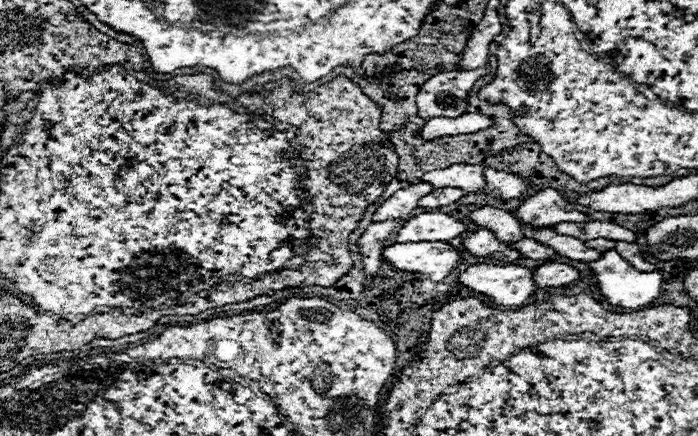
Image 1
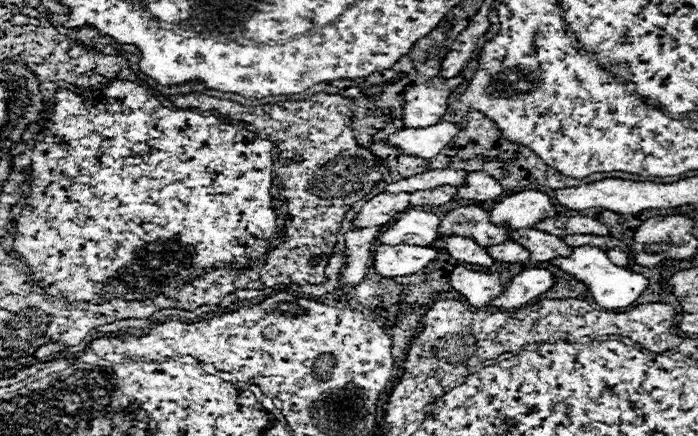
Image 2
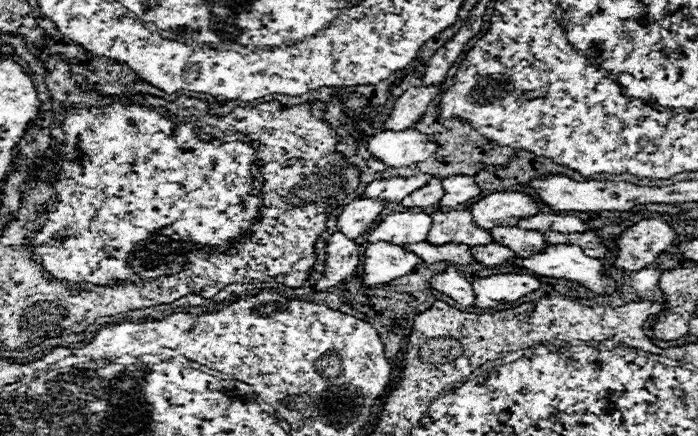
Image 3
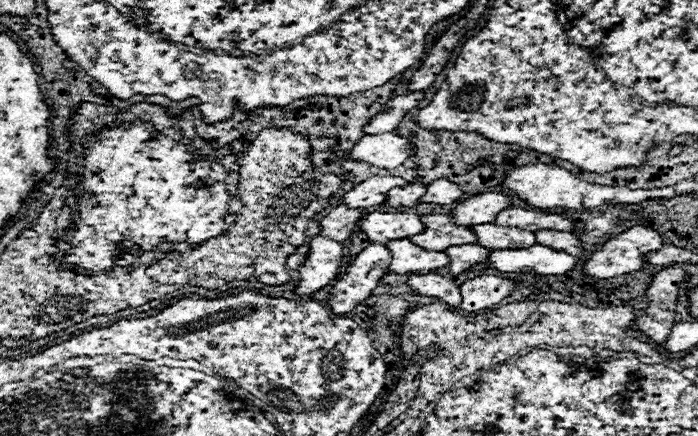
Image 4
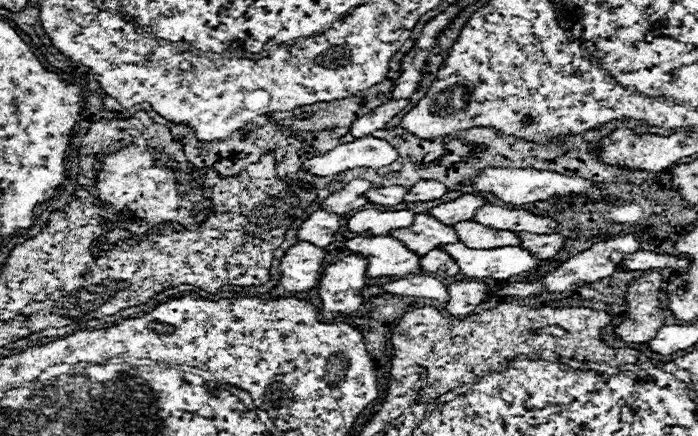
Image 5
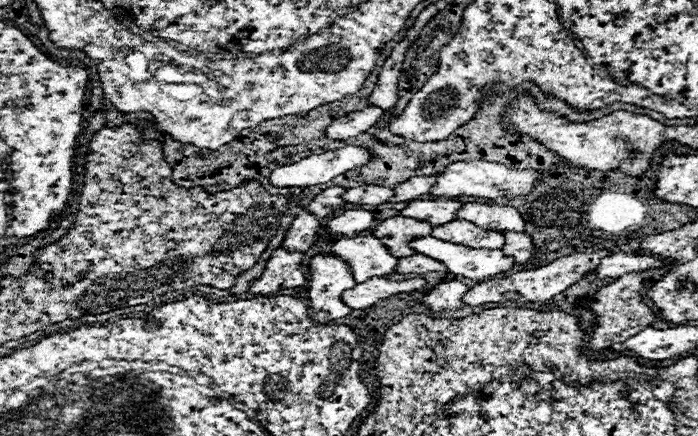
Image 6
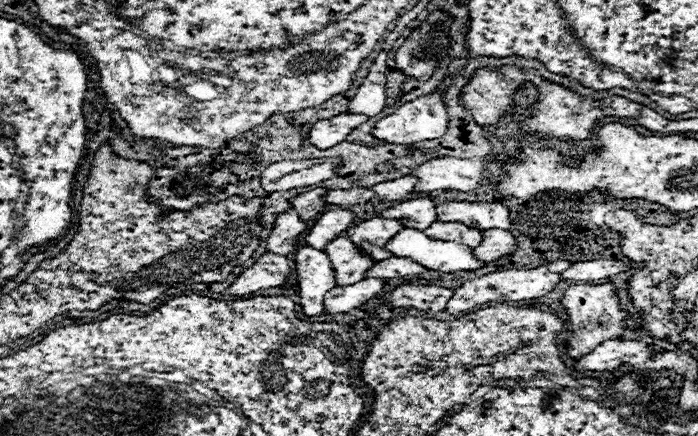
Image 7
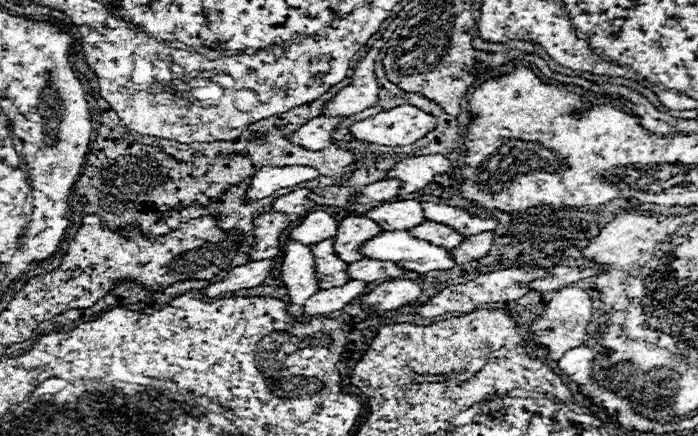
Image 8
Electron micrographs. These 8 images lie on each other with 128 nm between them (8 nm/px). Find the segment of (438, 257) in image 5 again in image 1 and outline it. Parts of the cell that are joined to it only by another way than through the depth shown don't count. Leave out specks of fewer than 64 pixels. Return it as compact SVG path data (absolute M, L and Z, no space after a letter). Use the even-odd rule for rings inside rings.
M524 238L516 244L510 244L510 248L522 252L524 258L532 258L532 260L552 260L556 256L554 250L546 248L546 244L534 240L534 238Z

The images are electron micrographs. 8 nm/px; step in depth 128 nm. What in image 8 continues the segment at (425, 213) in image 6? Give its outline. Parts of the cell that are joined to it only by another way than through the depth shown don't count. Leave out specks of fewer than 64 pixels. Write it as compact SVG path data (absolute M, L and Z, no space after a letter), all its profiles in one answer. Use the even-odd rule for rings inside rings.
M398 200L398 202L386 202L368 214L364 214L372 220L376 220L382 228L414 228L416 224L424 224L424 210L422 202L418 200Z

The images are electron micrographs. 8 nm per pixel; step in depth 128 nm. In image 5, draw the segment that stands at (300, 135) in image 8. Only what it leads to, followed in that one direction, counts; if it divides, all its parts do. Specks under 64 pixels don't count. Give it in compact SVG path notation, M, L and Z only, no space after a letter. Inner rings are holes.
M388 100L384 102L380 108L364 114L362 118L358 118L354 124L352 124L352 136L354 138L364 138L364 136L370 136L372 132L376 130L384 130L386 124L400 112L404 110L406 106L410 104L410 100Z

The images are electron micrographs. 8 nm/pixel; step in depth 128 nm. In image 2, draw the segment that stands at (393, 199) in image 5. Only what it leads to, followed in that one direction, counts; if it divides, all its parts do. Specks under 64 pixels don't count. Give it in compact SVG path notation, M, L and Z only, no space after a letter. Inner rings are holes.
M440 186L434 190L420 190L414 192L410 196L410 204L412 206L442 206L446 202L450 202L456 194L454 186Z

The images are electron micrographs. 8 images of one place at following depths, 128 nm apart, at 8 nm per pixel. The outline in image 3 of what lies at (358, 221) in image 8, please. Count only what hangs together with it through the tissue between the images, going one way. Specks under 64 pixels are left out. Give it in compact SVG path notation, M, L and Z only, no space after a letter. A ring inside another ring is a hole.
M452 210L452 212L434 212L432 214L432 230L428 234L430 244L448 244L462 242L468 246L486 246L492 244L490 230L484 230L472 224L470 210Z

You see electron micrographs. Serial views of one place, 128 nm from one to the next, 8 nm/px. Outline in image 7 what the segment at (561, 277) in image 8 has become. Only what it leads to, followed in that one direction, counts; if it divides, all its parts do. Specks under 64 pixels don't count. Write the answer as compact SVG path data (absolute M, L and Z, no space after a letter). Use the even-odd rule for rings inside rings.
M600 258L600 260L590 260L590 262L576 262L572 264L568 270L562 272L564 280L574 280L574 282L590 282L590 280L598 280L598 278L606 278L610 280L612 276L630 270L632 266L622 262L622 260L614 260L614 258Z

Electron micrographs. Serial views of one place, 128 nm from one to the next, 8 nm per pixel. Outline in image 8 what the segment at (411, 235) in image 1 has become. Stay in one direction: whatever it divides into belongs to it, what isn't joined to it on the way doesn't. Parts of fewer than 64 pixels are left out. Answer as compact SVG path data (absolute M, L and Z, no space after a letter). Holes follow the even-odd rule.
M322 210L312 212L302 218L302 222L290 232L290 238L300 244L316 244L320 240L332 238L338 232L338 220Z

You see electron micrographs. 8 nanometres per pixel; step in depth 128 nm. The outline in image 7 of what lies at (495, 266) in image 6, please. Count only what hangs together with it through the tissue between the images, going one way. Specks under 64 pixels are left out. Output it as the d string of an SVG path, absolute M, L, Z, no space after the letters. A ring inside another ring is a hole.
M414 228L396 234L386 244L386 250L394 252L394 256L412 258L428 270L438 272L474 272L486 266L482 260L476 260L472 248L456 242L432 240L422 230Z

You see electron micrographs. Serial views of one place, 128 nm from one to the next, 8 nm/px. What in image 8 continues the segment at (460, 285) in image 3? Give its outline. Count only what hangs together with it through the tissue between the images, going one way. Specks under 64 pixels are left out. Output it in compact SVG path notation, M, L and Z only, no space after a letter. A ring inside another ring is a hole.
M350 280L340 288L330 288L330 290L320 290L304 306L304 316L318 316L318 314L328 314L342 310L346 304L350 304L354 298L364 294L366 282L362 280Z

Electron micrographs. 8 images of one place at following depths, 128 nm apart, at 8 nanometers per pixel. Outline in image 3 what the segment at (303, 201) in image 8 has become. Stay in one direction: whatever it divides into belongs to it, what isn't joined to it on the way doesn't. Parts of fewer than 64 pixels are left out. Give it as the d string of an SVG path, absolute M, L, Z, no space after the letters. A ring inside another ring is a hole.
M416 174L410 178L388 178L388 180L374 180L366 186L364 198L384 198L388 202L400 202L408 192L416 192L416 188L422 188L432 180L432 174Z

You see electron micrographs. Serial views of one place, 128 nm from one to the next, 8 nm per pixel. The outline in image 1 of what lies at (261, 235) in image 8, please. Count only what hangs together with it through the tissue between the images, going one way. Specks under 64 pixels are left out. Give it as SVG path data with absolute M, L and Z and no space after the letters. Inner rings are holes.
M428 182L406 186L398 192L394 192L384 204L380 204L380 208L374 212L372 220L390 220L390 218L404 218L406 220L406 214L410 214L412 210L418 208L420 196L426 196L432 190L434 190L434 186Z

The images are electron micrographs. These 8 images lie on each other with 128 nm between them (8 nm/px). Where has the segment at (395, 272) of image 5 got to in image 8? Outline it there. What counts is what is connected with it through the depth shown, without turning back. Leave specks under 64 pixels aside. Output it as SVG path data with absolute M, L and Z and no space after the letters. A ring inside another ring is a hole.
M334 238L322 240L318 244L310 246L312 252L316 252L316 264L320 264L320 288L336 288L340 284L348 282L348 262L340 260L340 256L334 252Z

